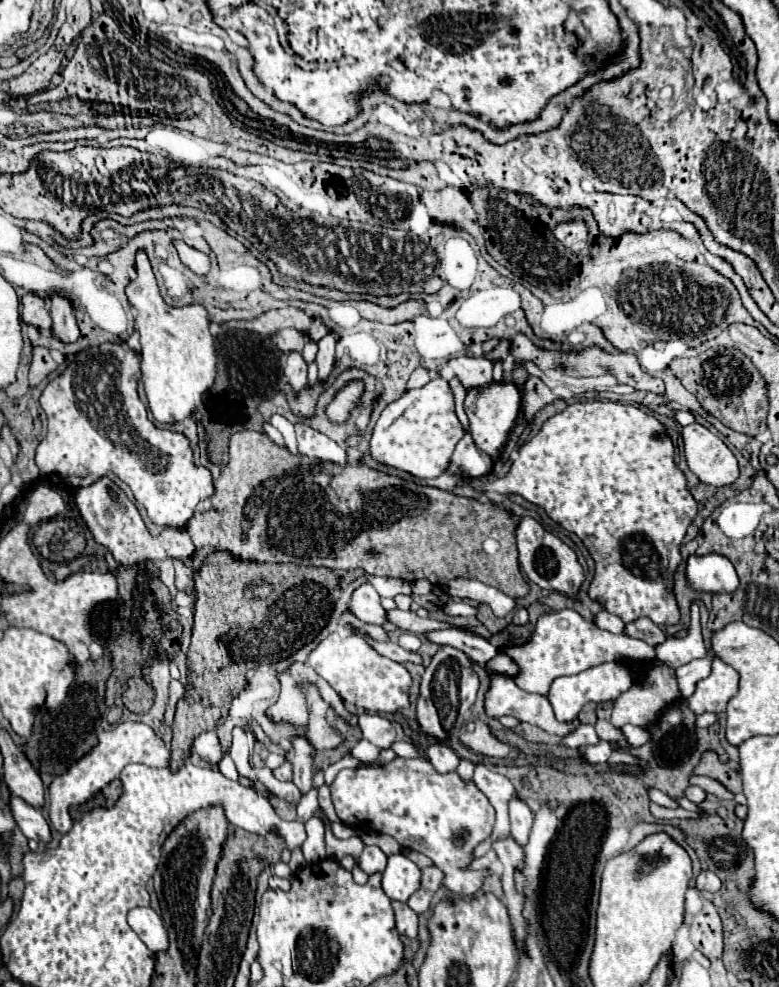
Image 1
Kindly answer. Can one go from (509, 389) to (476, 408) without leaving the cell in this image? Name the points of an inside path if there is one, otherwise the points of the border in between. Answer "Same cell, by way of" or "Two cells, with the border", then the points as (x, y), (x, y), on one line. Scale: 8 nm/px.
Same cell, by way of (492, 397)

